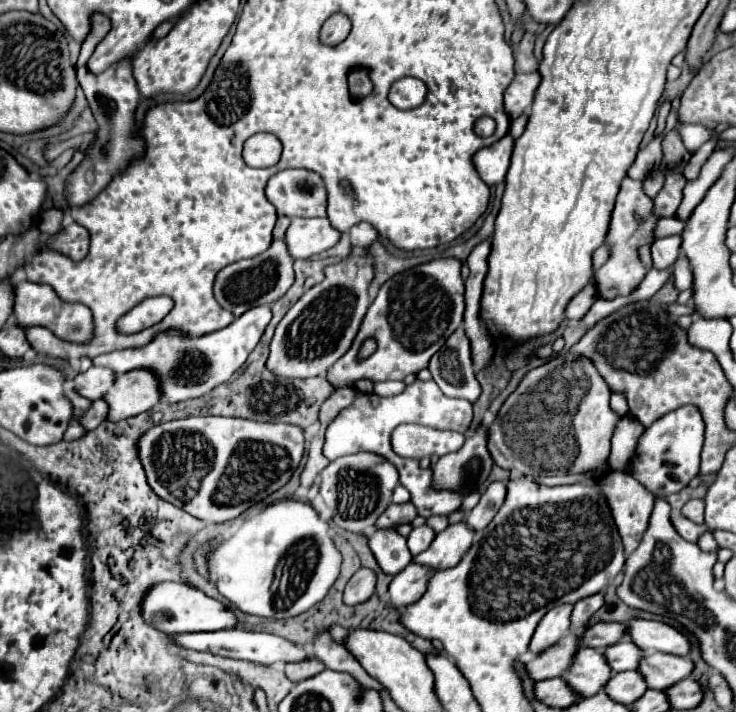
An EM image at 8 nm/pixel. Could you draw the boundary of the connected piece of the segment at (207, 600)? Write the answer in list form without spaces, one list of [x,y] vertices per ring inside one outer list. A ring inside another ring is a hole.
[[[158,584],[142,602],[142,614],[148,624],[154,624],[154,628],[168,632],[168,634],[186,634],[186,632],[216,632],[234,628],[238,624],[234,610],[226,608],[222,602],[206,596],[204,592],[184,586],[184,584]]]

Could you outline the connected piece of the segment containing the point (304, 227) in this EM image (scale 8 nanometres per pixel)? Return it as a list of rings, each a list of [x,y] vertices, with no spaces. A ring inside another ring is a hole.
[[[292,218],[286,230],[286,244],[292,258],[310,258],[332,248],[340,238],[328,218]]]

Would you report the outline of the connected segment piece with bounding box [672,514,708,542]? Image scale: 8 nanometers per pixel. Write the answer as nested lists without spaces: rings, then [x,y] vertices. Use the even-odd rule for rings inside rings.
[[[674,514],[672,520],[674,520],[676,532],[678,532],[684,540],[688,540],[688,542],[698,542],[698,538],[708,530],[706,524],[694,524],[692,520],[688,520],[688,518],[680,516],[680,514]]]

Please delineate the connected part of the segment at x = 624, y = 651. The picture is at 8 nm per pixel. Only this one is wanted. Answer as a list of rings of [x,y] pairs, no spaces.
[[[628,638],[622,642],[616,642],[608,648],[602,650],[606,662],[610,664],[610,668],[614,672],[622,672],[622,670],[636,670],[638,662],[642,658],[642,650],[636,648]]]

